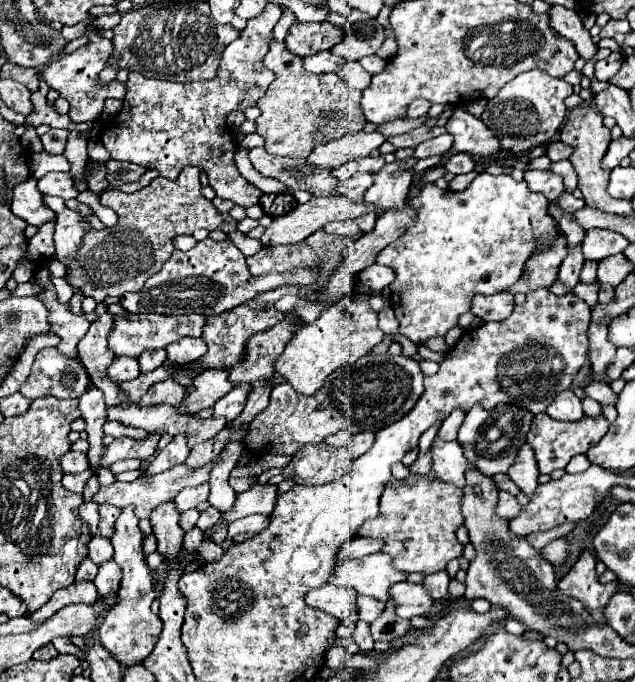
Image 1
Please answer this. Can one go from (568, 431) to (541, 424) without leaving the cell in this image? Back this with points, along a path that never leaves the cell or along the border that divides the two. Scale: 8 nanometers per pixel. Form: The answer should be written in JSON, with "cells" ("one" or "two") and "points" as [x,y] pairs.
{"cells":"one","points":[[562,427]]}

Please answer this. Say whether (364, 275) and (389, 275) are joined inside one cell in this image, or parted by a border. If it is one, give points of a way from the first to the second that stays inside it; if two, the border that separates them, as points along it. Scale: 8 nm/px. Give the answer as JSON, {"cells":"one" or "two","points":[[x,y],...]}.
{"cells":"one","points":[[365,275],[377,280]]}

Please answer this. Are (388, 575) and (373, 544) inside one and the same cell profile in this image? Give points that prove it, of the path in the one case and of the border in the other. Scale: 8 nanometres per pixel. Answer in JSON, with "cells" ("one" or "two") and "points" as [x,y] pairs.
{"cells":"two","points":[[338,561],[348,559],[359,559],[363,558],[363,556],[368,556],[369,554],[374,554],[375,552],[382,551]]}

